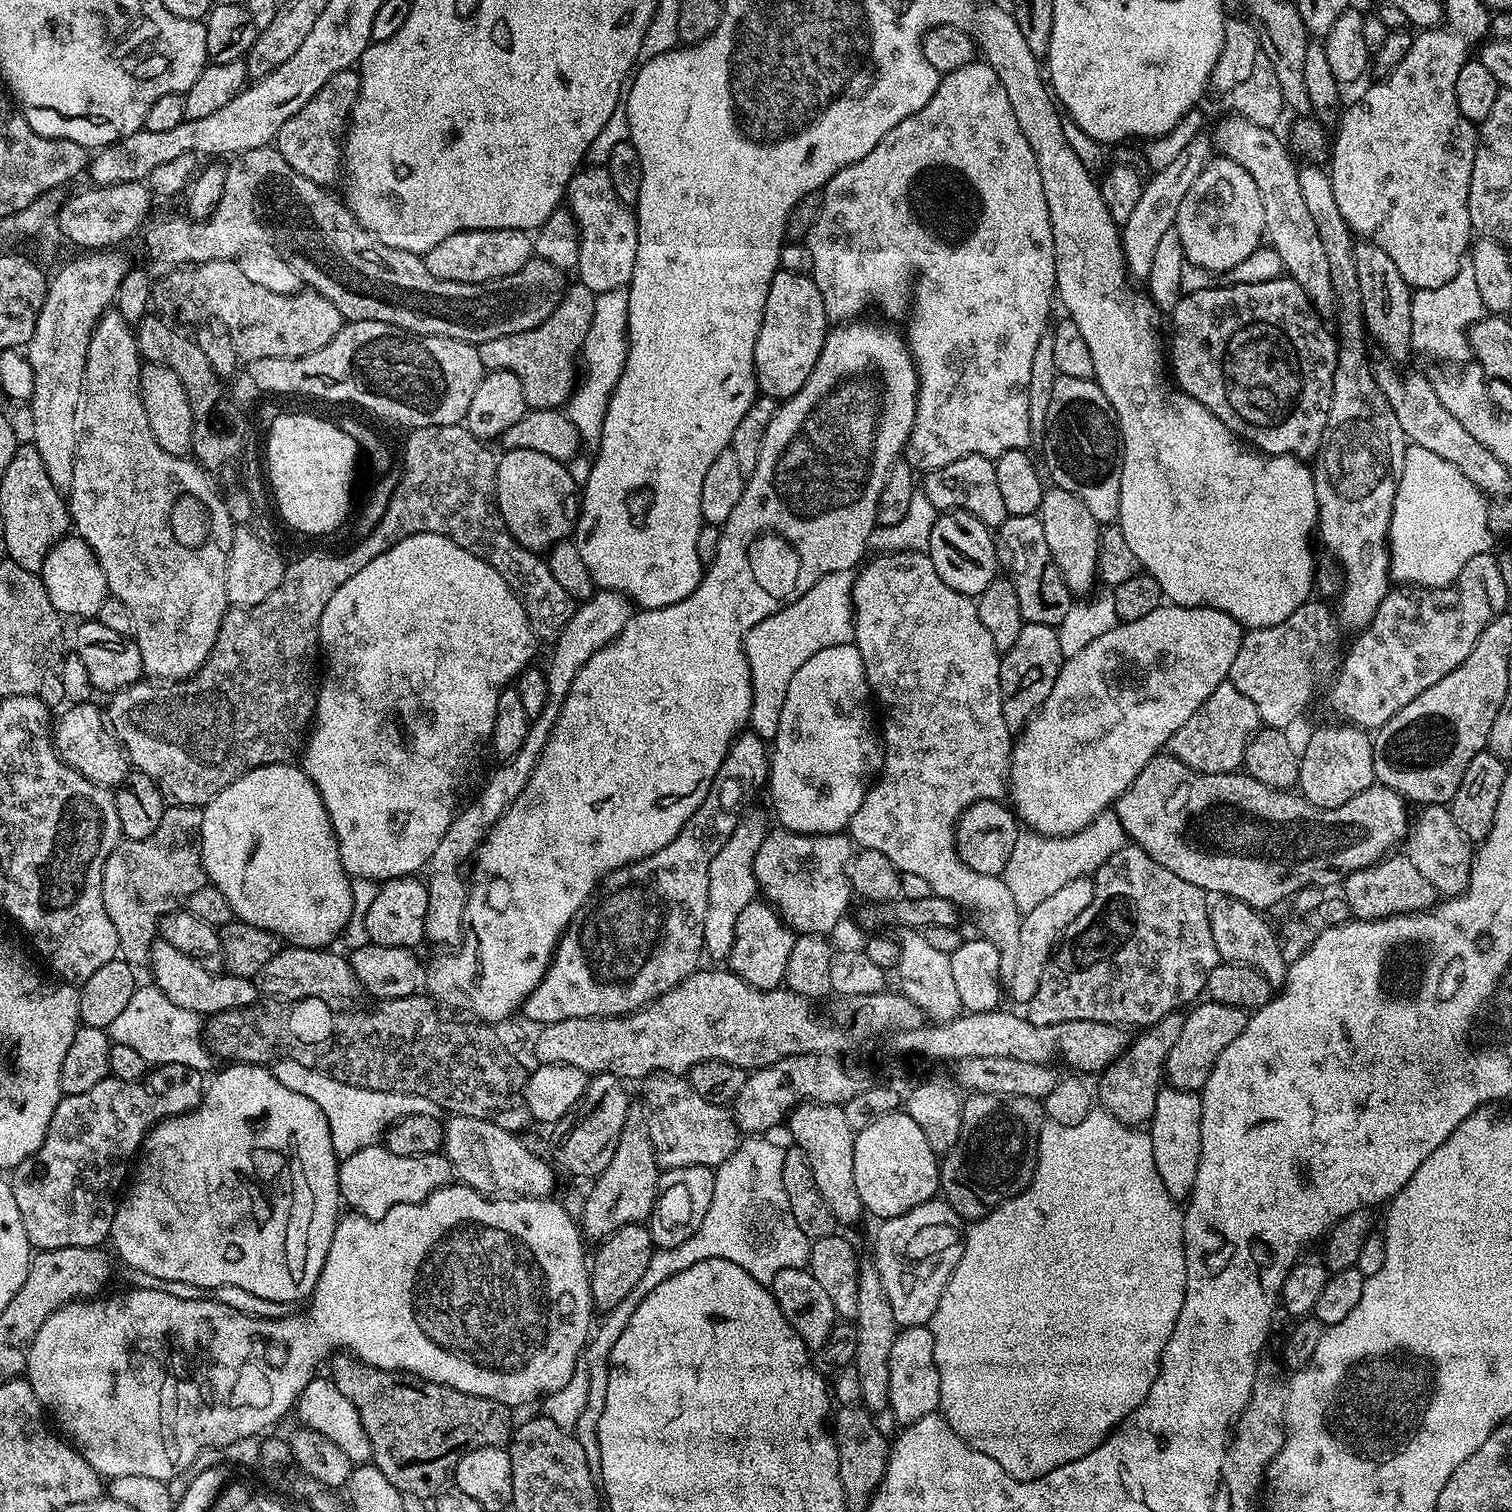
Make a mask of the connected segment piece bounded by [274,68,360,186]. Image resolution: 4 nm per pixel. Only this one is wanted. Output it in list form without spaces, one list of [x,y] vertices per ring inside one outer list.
[[[347,68],[332,78],[278,130],[274,146],[290,162],[302,178],[321,186],[332,186],[342,176],[342,141],[352,115],[352,107],[360,99],[359,71]]]

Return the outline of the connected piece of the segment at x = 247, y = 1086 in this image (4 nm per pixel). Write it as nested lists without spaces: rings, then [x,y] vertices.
[[[232,1062],[224,1067],[228,1068],[222,1069],[213,1080],[211,1077],[210,1083],[205,1087],[204,1096],[200,1099],[200,1105],[194,1111],[181,1116],[169,1116],[168,1119],[155,1124],[148,1132],[142,1145],[142,1155],[139,1157],[140,1165],[138,1165],[138,1160],[134,1175],[131,1177],[132,1189],[128,1193],[125,1191],[116,1205],[110,1244],[116,1247],[117,1254],[134,1271],[141,1272],[144,1276],[152,1276],[153,1281],[186,1282],[202,1290],[211,1290],[218,1286],[239,1286],[241,1290],[250,1290],[250,1294],[258,1298],[292,1306],[295,1305],[295,1300],[304,1302],[311,1297],[314,1286],[322,1274],[322,1266],[326,1262],[330,1242],[334,1238],[336,1221],[342,1215],[340,1183],[338,1182],[340,1169],[338,1157],[332,1145],[330,1126],[318,1102],[310,1102],[306,1094],[298,1094],[297,1091],[282,1086],[282,1082],[278,1082],[276,1073],[271,1067],[239,1062]]]

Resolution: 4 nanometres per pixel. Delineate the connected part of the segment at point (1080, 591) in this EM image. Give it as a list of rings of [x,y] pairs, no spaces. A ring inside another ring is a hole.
[[[1055,486],[1045,487],[1038,515],[1042,530],[1046,533],[1046,546],[1050,546],[1050,554],[1060,567],[1066,586],[1077,597],[1087,597],[1092,592],[1091,588],[1098,584],[1098,542],[1101,525],[1097,524],[1094,514],[1090,514],[1090,510],[1082,506],[1079,498],[1070,494],[1070,490]]]

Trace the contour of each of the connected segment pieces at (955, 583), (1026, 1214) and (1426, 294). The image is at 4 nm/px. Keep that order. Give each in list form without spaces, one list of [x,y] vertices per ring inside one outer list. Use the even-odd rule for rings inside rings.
[[[961,508],[937,515],[926,551],[930,562],[934,562],[934,570],[938,570],[938,578],[942,578],[950,590],[958,590],[967,596],[980,596],[998,575],[993,529]]]
[[[1096,1106],[1078,1126],[1045,1123],[1040,1130],[1040,1149],[1032,1180],[1017,1196],[1004,1200],[980,1220],[967,1225],[964,1253],[954,1274],[938,1298],[930,1327],[934,1338],[934,1362],[941,1379],[939,1411],[949,1426],[974,1450],[994,1458],[1015,1480],[1037,1480],[1058,1466],[1066,1466],[1099,1446],[1150,1394],[1160,1359],[1178,1322],[1186,1294],[1184,1214],[1181,1205],[1166,1190],[1158,1166],[1154,1166],[1151,1135],[1139,1127],[1123,1124],[1114,1114]]]
[[[1465,262],[1450,282],[1413,291],[1410,310],[1412,347],[1417,353],[1425,352],[1436,360],[1449,360],[1452,363],[1449,365],[1463,365],[1470,356],[1470,329],[1485,315],[1484,303],[1474,282],[1474,266]]]

